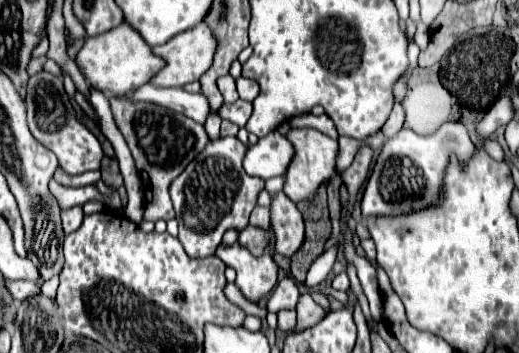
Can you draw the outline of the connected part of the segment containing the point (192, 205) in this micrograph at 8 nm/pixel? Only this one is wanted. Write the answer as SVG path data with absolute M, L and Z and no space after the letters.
M238 138L214 140L186 166L182 176L174 180L170 196L180 226L178 240L190 256L212 256L222 236L232 230L234 224L244 224L244 208L250 208L250 192L264 190L264 180L248 176L242 168L246 150L248 146Z

